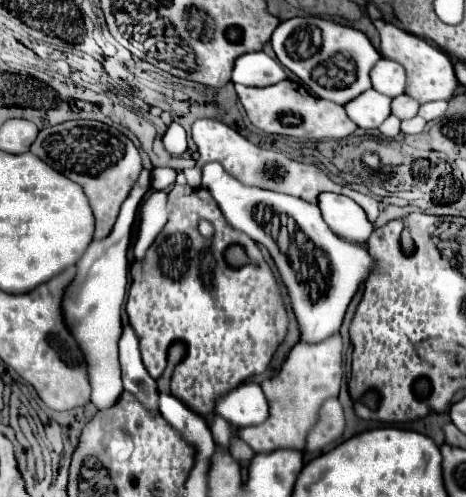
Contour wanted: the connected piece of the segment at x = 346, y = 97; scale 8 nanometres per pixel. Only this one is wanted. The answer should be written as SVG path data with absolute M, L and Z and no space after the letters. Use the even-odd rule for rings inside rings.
M294 17L294 19L288 19L288 21L280 23L276 27L276 31L272 33L270 43L272 43L272 49L274 49L276 57L278 57L278 61L286 69L290 69L294 75L298 75L302 79L302 83L306 83L316 97L334 101L338 105L348 103L350 99L358 97L360 93L364 93L366 89L372 87L368 73L370 73L372 65L380 59L380 55L374 51L372 43L368 41L368 37L364 33L360 33L360 31L356 31L352 27L342 27L338 23L318 19L318 17ZM336 53L346 53L356 65L356 81L352 85L348 85L346 89L336 87L336 83L326 87L326 85L318 83L316 79L312 79L312 71L318 65L322 65L324 61L328 61L332 55L336 55Z

